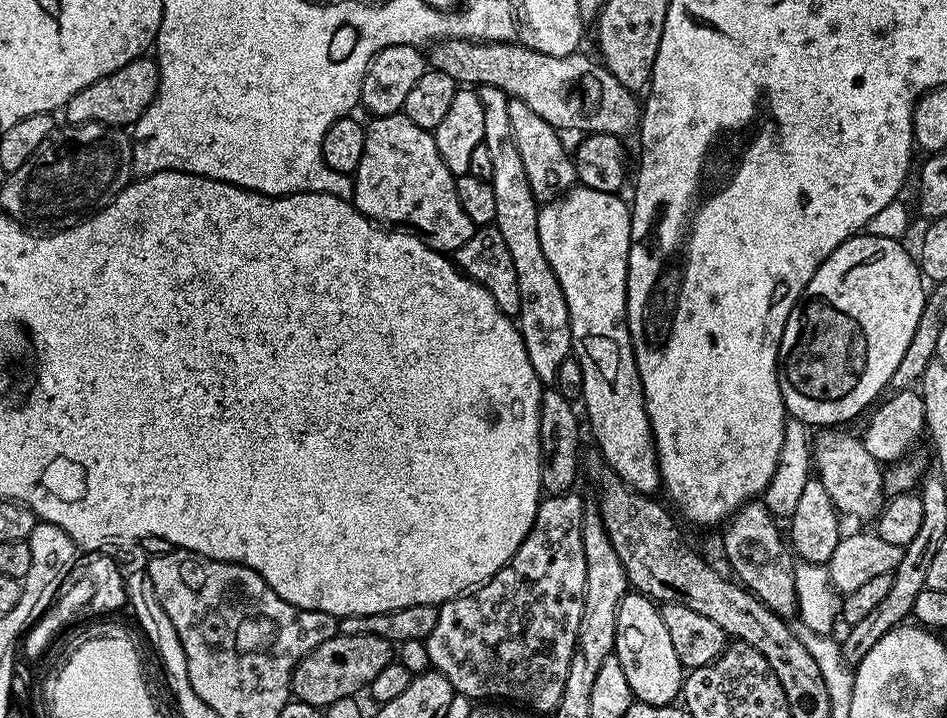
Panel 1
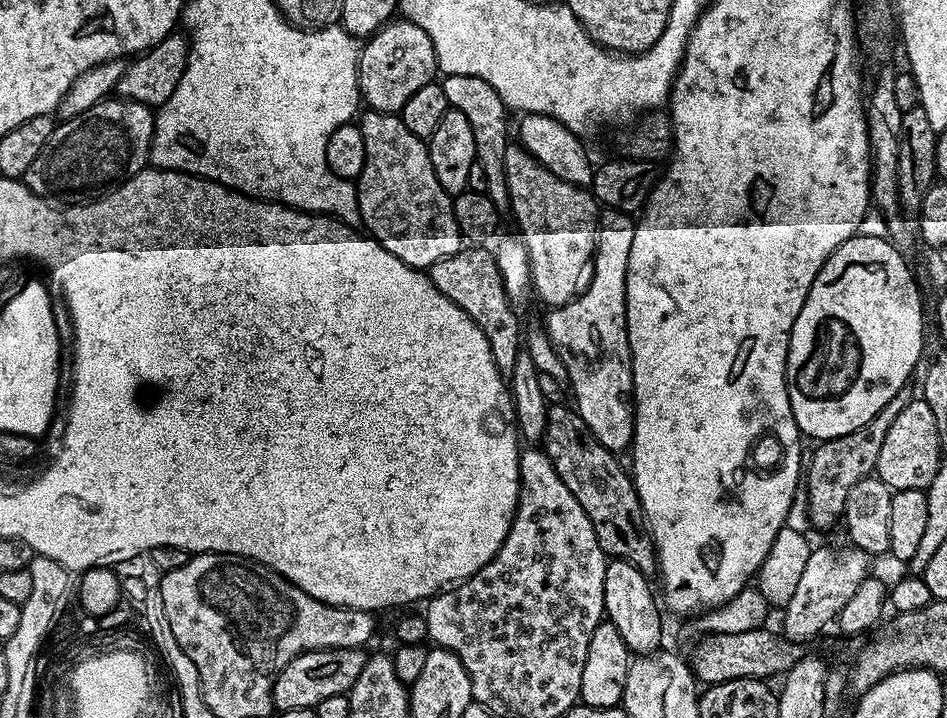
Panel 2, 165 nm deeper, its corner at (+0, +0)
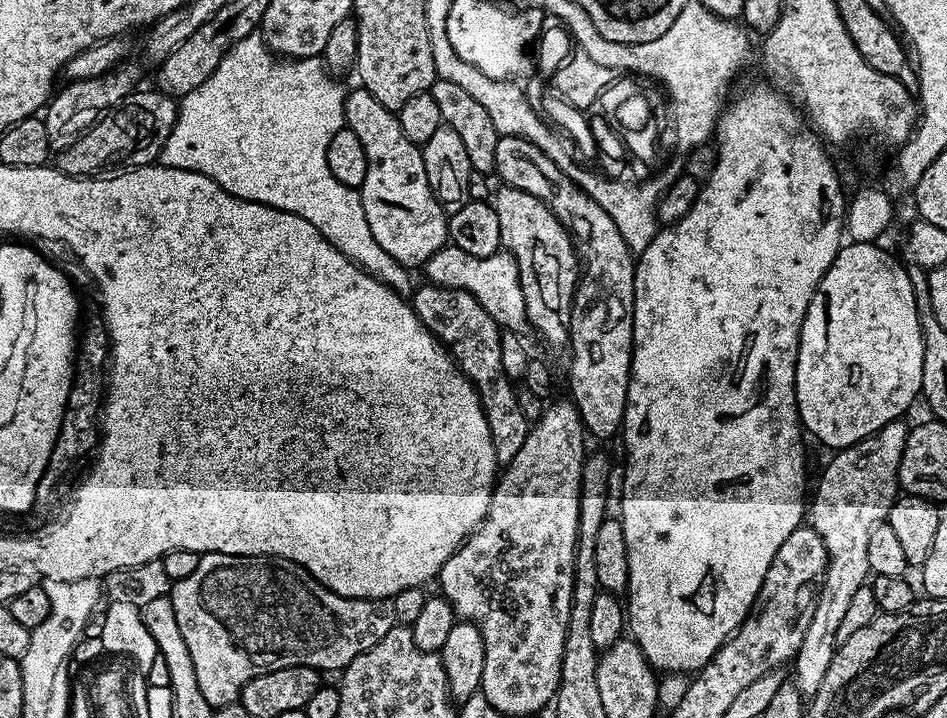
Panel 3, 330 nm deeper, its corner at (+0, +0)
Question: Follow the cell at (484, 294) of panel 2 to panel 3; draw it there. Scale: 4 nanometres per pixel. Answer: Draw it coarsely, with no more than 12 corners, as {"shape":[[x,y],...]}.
{"shape":[[427,282],[412,309],[476,388],[506,466],[530,421],[502,330],[466,290]]}

